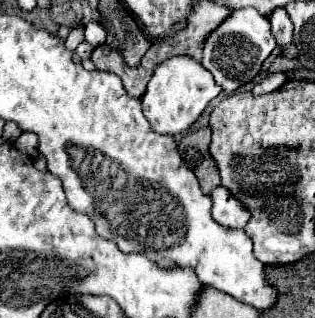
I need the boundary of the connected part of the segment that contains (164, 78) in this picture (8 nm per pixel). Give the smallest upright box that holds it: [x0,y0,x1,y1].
[142,55,222,135]

